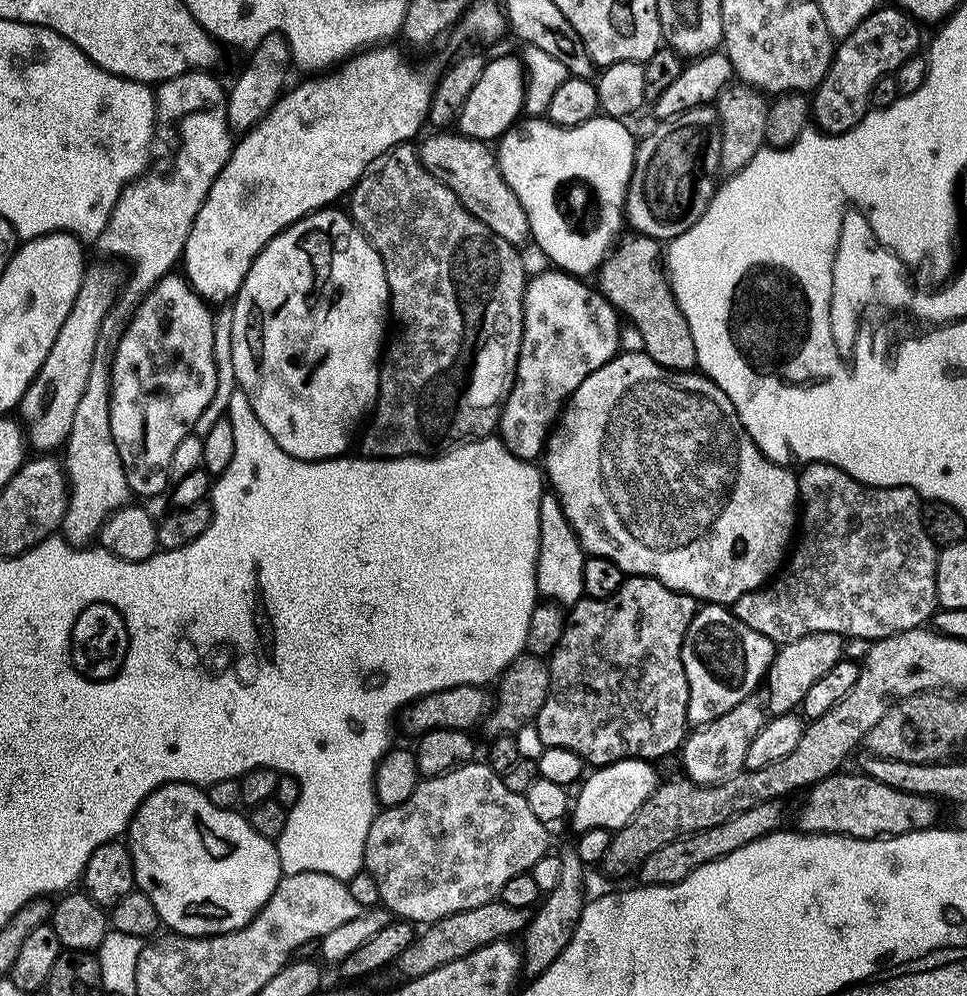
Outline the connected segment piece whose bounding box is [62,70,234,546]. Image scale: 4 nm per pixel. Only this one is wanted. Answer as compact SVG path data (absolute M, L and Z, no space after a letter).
M193 70L184 72L169 80L161 80L155 85L154 95L156 98L156 135L155 147L168 148L164 161L160 165L139 176L131 184L127 184L114 206L114 210L108 215L106 226L102 234L96 237L94 247L108 256L121 256L132 267L132 273L124 284L124 293L119 293L118 303L111 313L102 322L100 338L96 341L96 352L92 355L90 366L90 378L86 378L86 390L82 390L82 398L74 409L74 426L70 426L70 434L66 441L68 453L62 456L64 471L68 477L68 505L62 525L63 539L69 544L88 546L99 537L100 527L105 520L118 508L123 508L130 500L128 479L124 473L124 463L118 454L118 446L114 442L114 434L110 430L110 418L108 407L112 397L112 363L111 351L120 341L120 334L124 330L125 317L135 309L136 305L159 280L169 275L172 268L181 263L186 246L186 238L192 229L194 218L198 210L202 210L202 202L206 194L210 194L210 186L218 178L218 174L226 166L234 147L234 136L228 126L228 105L226 92L218 81L212 77L213 73L208 70Z

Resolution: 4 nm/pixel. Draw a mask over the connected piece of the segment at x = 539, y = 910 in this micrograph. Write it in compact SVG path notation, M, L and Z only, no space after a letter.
M568 846L565 852L559 853L562 862L562 878L554 890L550 890L543 897L542 903L535 909L534 915L529 919L522 941L522 968L529 977L535 978L550 965L552 965L566 950L570 938L574 938L574 930L582 918L582 910L586 903L584 896L584 872L586 865L580 861L575 847Z

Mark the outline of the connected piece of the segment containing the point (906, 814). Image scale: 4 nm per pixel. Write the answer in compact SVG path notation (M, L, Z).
M841 770L834 776L826 777L822 782L812 785L803 793L804 801L796 812L795 827L801 832L832 832L835 836L853 836L859 840L879 840L886 836L901 836L907 832L920 832L923 828L933 827L937 823L937 801L931 796L910 794L906 790L894 790L874 778L859 771Z

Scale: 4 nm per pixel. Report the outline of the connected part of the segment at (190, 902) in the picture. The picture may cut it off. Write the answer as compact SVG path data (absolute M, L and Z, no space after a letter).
M164 784L138 806L128 823L126 843L132 854L136 888L154 904L161 925L178 936L217 936L246 926L266 906L281 878L277 845L267 840L239 811L214 806L207 791L194 784Z

